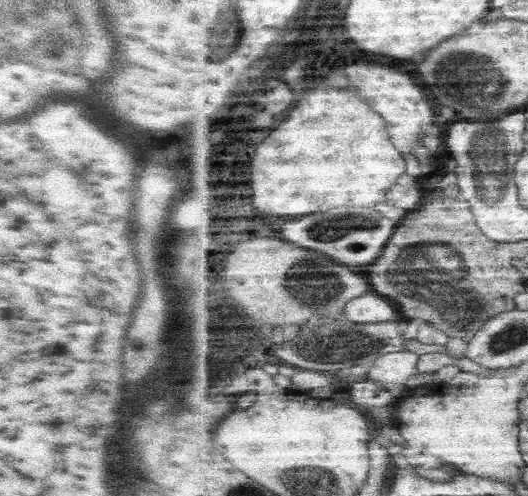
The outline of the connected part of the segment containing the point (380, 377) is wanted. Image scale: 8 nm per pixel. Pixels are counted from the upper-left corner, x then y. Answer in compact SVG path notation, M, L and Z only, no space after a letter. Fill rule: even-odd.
M408 350L387 353L371 365L369 378L380 385L386 382L404 384L406 379L416 374L420 356Z

